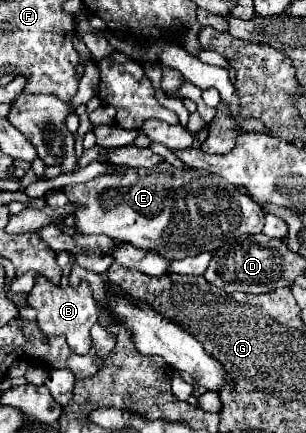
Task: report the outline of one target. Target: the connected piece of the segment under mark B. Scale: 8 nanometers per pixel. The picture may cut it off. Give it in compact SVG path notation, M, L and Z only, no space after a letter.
M37 275L35 287L27 295L27 303L37 309L37 323L45 335L63 335L67 345L77 353L85 355L91 347L89 329L97 323L97 303L93 295L89 295L89 287L81 283L81 287L59 287L49 283L43 275Z

